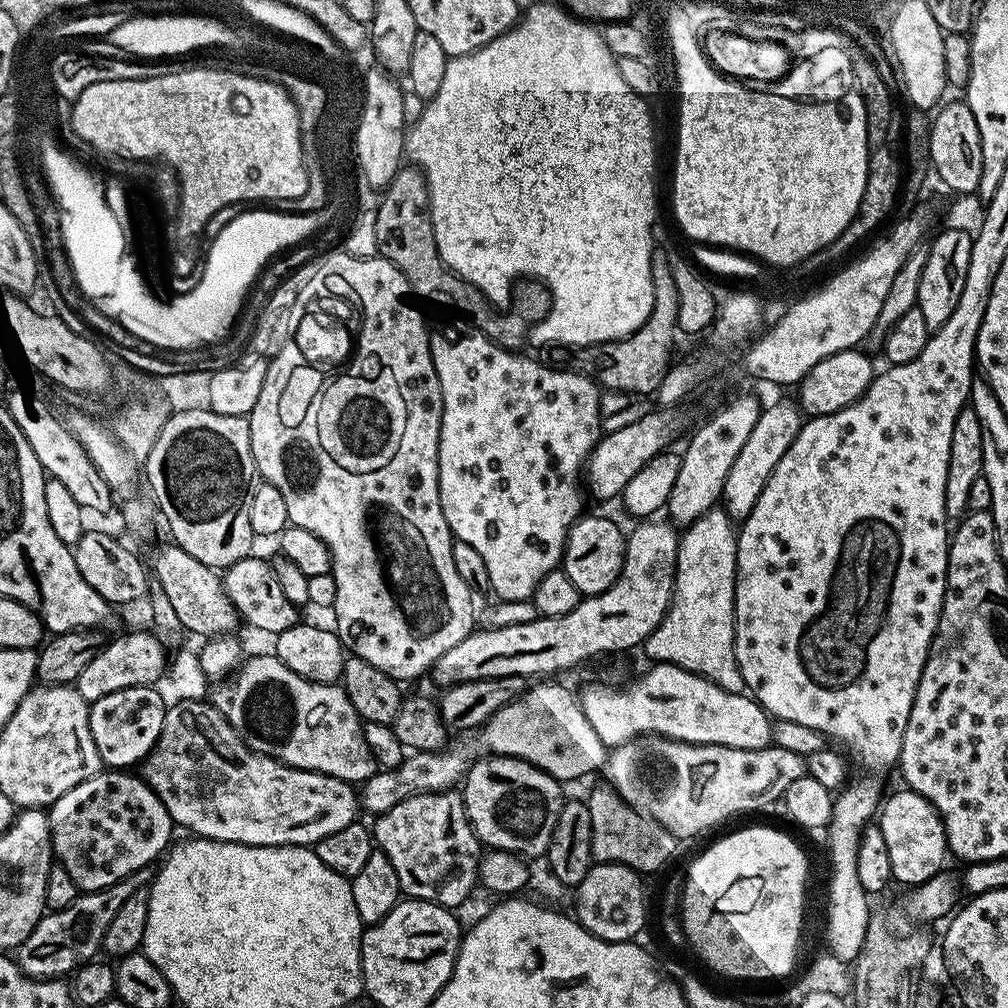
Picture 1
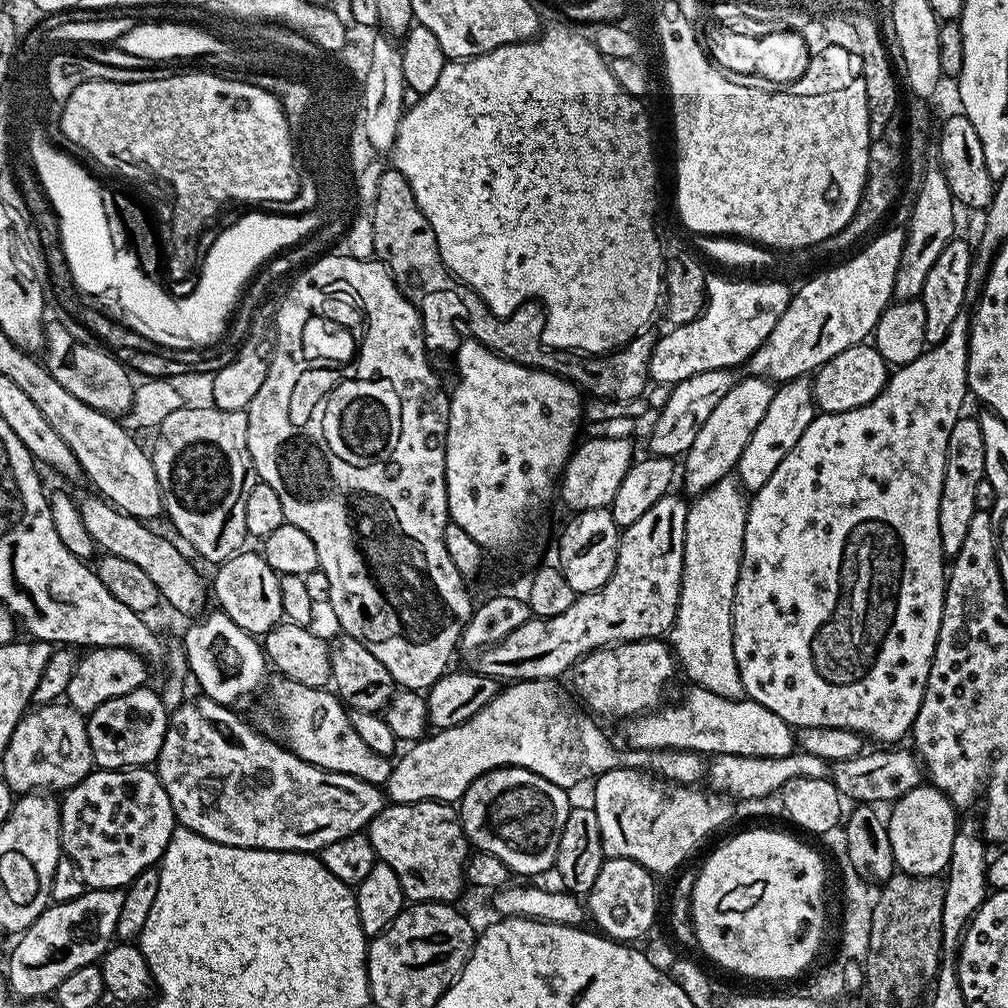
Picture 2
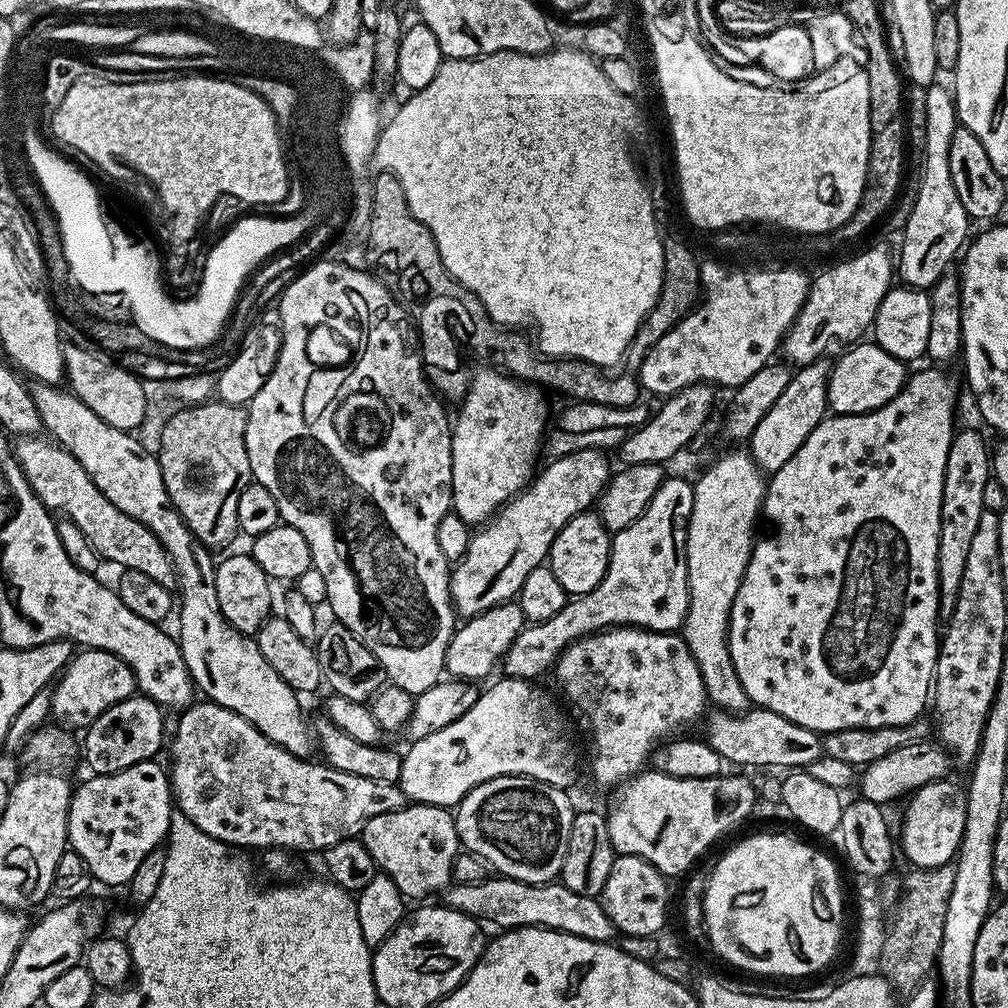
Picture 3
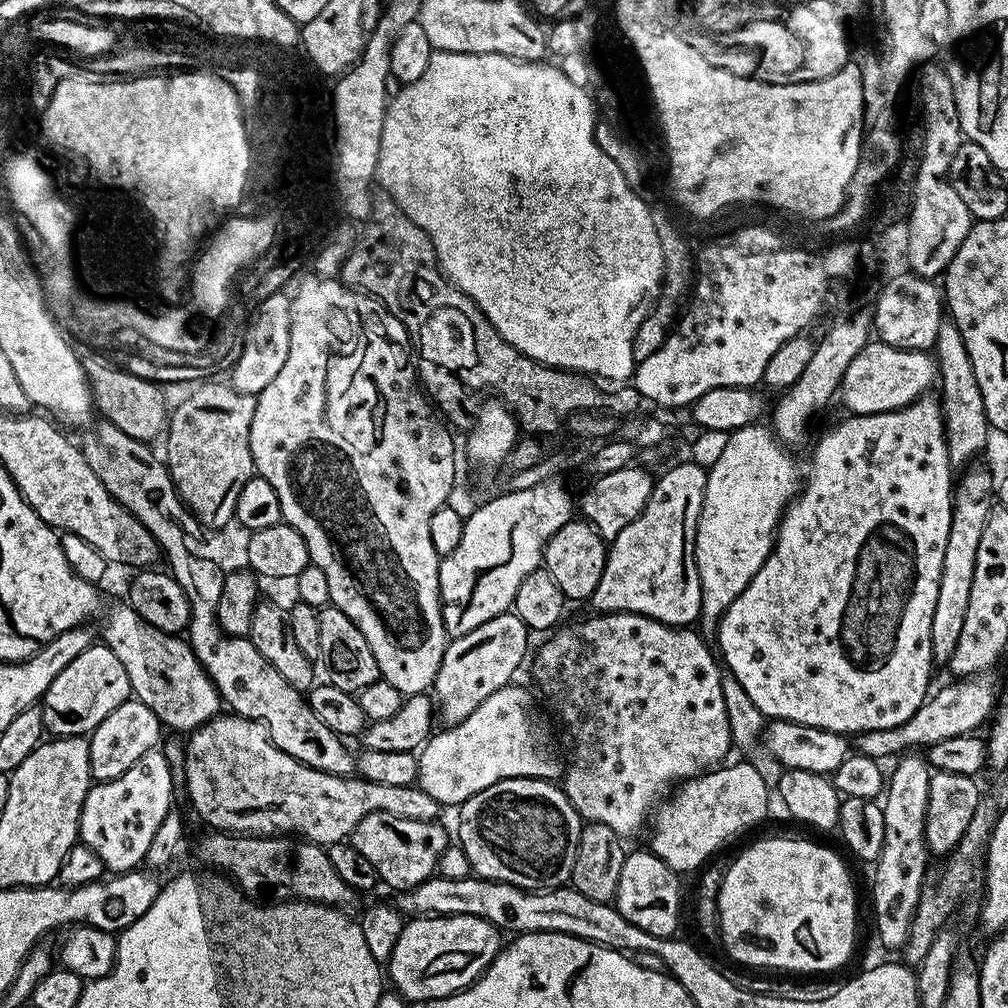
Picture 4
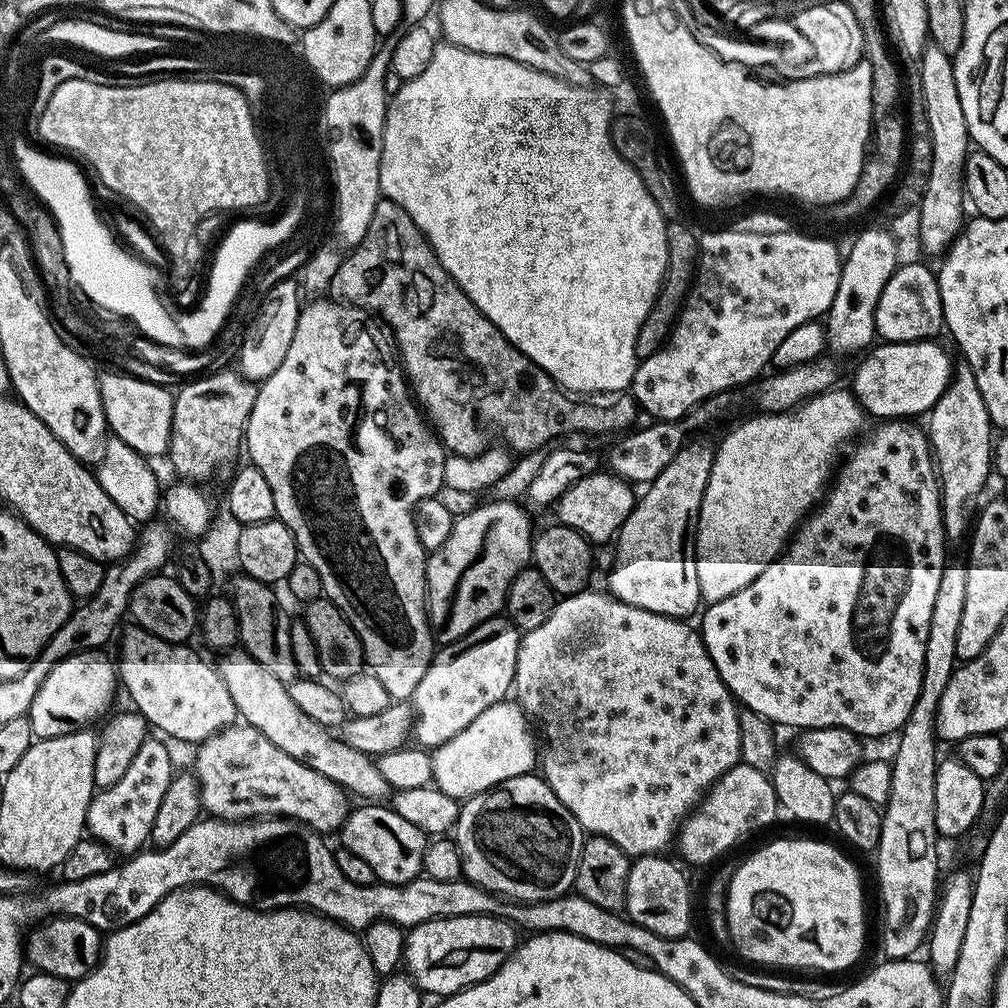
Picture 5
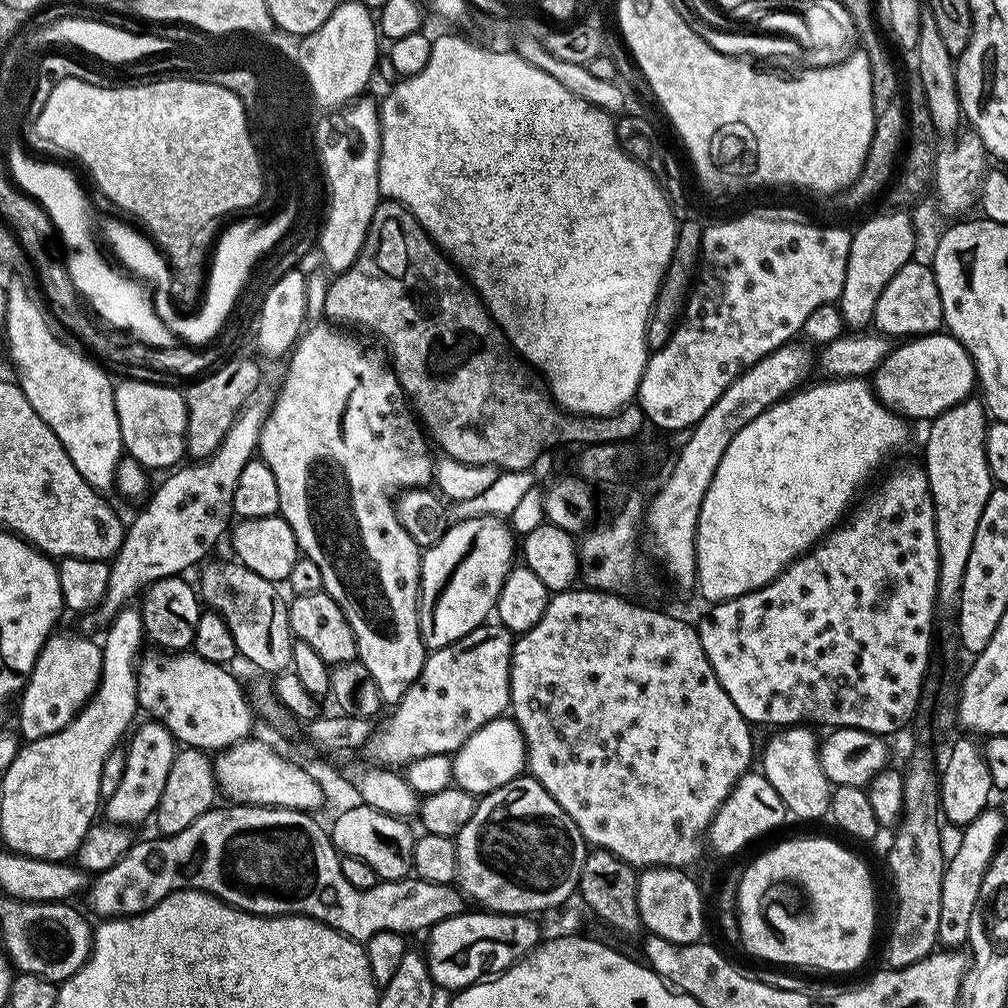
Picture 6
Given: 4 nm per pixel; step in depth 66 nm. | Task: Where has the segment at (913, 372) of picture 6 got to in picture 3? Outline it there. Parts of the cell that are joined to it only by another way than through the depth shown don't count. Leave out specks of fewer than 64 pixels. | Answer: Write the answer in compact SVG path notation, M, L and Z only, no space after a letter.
M856 342L840 361L832 364L828 379L828 406L837 416L873 412L890 402L903 390L906 379L905 361L894 358L875 342Z

